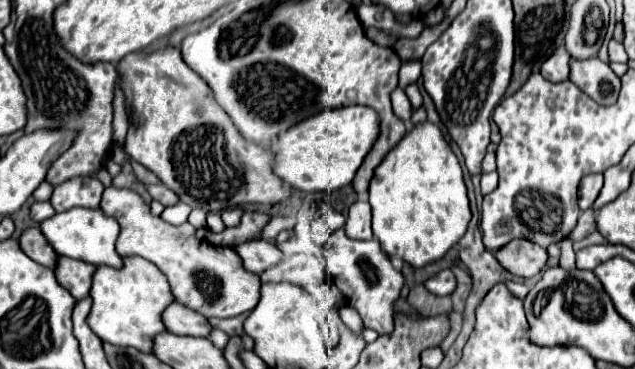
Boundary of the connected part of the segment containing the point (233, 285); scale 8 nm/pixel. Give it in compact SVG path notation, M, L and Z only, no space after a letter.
M108 187L102 195L102 203L100 209L104 215L114 217L120 223L120 237L116 243L116 251L124 257L144 257L148 261L152 261L154 265L160 267L160 271L164 271L164 275L168 277L168 283L172 287L172 293L176 295L176 301L202 313L204 317L236 317L240 313L252 311L258 305L260 299L260 277L254 273L248 273L242 263L238 253L234 251L232 245L250 241L250 239L258 239L262 227L270 221L268 215L264 213L244 213L242 221L238 227L226 227L222 233L212 233L208 229L194 229L190 223L184 225L170 225L166 223L162 217L154 217L150 213L150 207L142 201L142 197L130 189L116 189L116 187Z

